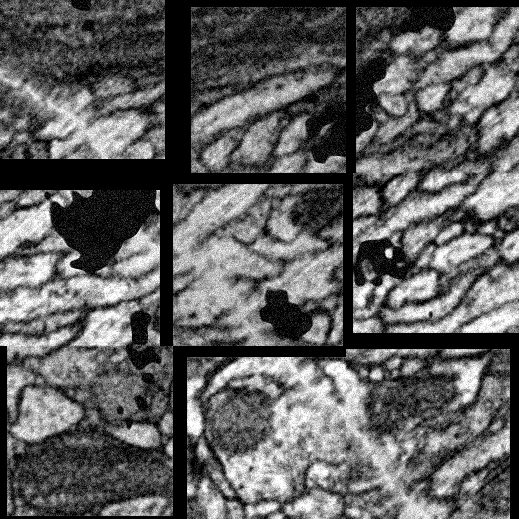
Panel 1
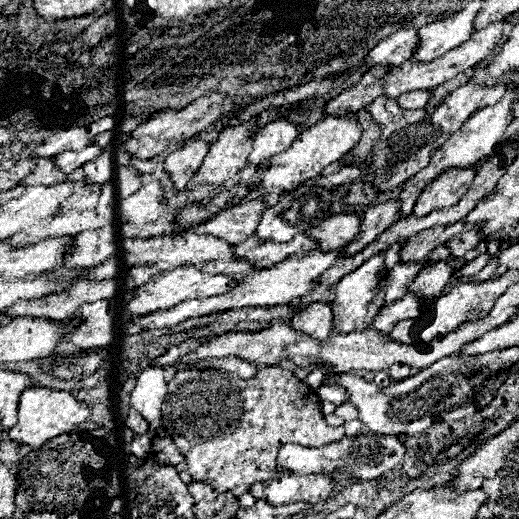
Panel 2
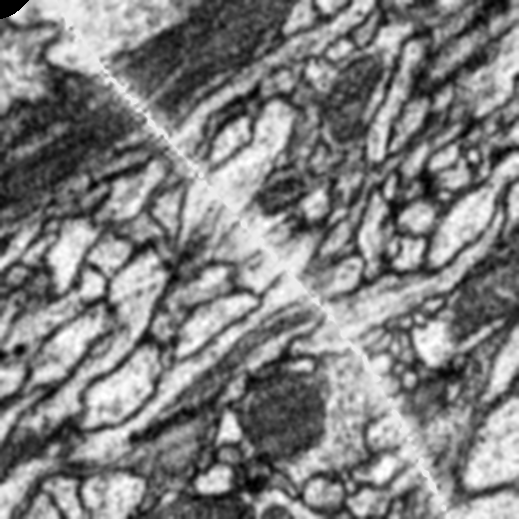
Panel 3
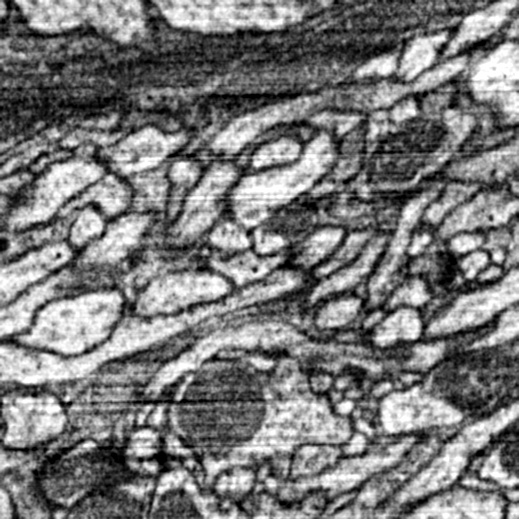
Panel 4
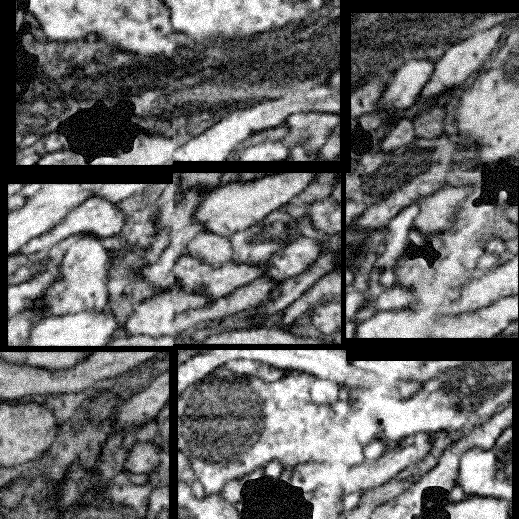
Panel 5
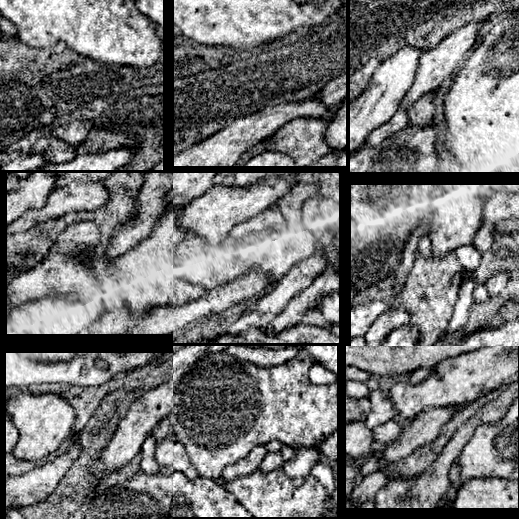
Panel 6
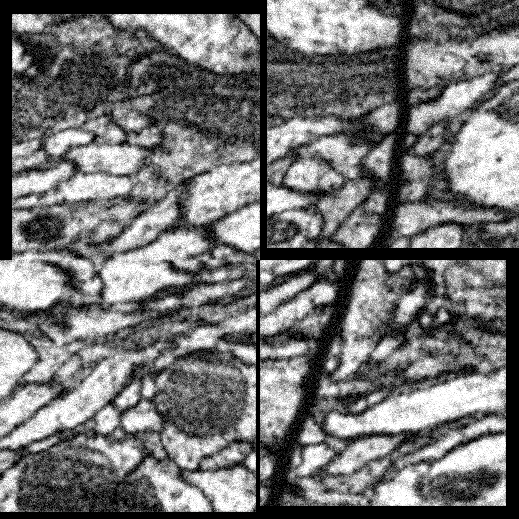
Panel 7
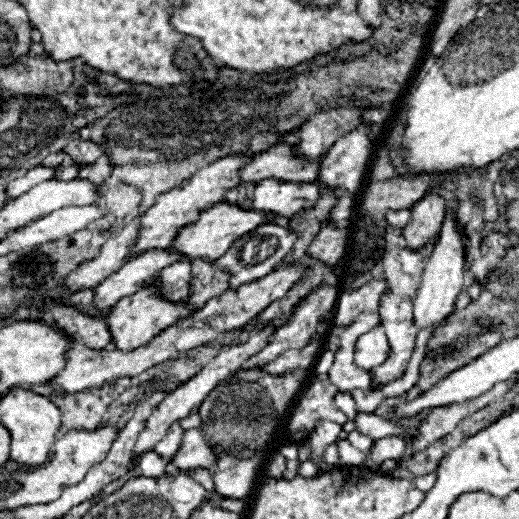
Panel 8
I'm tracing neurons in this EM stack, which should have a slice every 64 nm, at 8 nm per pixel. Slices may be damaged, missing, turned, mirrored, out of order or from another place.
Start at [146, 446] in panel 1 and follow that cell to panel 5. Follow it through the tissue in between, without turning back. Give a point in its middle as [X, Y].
[143, 458]

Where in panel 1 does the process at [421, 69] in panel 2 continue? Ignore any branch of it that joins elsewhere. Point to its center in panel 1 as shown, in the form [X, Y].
[455, 63]

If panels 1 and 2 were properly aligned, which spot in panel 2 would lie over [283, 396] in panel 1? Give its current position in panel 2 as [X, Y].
[250, 380]

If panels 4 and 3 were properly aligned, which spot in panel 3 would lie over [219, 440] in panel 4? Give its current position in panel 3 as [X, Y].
[294, 450]

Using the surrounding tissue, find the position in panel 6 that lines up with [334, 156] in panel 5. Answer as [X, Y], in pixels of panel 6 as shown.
[340, 158]

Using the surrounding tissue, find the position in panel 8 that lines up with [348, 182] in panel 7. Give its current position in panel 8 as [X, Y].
[319, 184]

